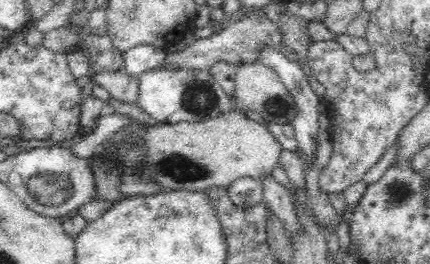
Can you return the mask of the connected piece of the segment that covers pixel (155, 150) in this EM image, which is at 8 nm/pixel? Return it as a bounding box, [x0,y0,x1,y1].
[139,111,282,192]

